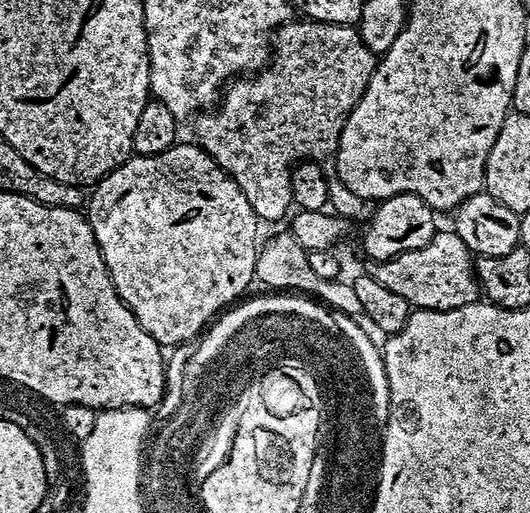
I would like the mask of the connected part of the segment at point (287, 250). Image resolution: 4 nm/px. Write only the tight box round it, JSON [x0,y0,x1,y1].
[255,230,363,318]

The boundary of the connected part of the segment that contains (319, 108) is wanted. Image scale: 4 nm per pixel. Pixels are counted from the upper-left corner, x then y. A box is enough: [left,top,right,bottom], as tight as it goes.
[195,18,377,222]

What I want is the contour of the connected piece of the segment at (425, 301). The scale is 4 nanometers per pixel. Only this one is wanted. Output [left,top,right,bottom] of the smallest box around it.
[370,230,481,310]

